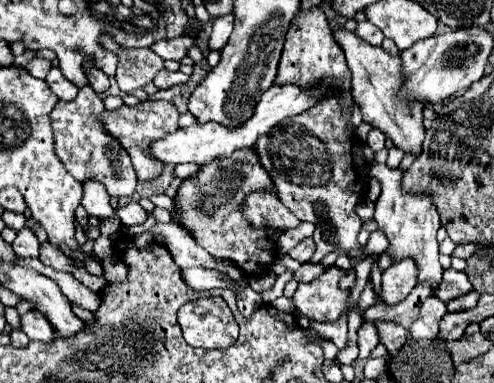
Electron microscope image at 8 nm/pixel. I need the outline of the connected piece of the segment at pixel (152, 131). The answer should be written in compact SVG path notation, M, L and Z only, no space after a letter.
M145 100L145 102L137 104L137 106L125 106L123 104L119 110L103 114L105 128L129 152L139 182L149 182L149 180L155 180L157 176L161 176L165 164L161 160L157 160L155 156L151 156L151 144L155 140L165 138L171 132L177 132L179 130L179 116L181 114L177 112L177 108L171 102L165 102L165 100Z

